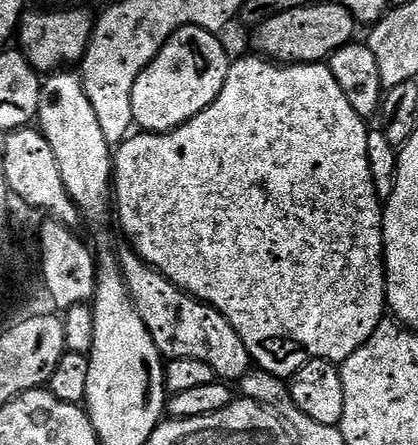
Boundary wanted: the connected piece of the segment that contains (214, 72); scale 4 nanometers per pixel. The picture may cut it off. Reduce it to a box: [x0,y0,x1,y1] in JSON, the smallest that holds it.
[131,25,231,133]

